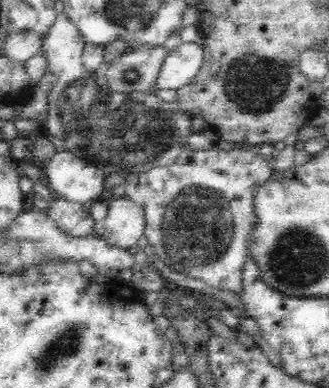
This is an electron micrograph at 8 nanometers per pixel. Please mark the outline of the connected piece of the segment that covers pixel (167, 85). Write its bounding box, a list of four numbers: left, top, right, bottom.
[151,43,202,90]

